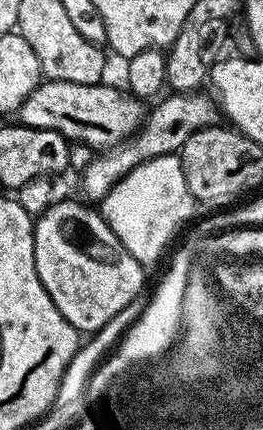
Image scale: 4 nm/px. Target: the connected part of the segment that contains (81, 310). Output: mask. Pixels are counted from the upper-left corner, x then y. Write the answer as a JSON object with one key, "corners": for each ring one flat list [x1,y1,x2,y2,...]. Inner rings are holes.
{"corners":[[62,200,59,202,59,204,54,204,51,206,51,208,46,208,42,212,42,217,39,215,37,219,35,219,34,222,34,257,36,258,36,274,40,274,40,282,44,286,44,290,48,290,48,294,52,298,52,302,56,302,56,310,60,310,60,314,64,314,64,318,69,322,69,324,73,327,78,329,79,333,82,334,93,334,100,329,112,318,116,317,116,314,118,314,120,311,124,310,124,306,127,306,134,298,136,298,137,295,140,295,144,292,144,286,142,286,142,283,145,282,146,276,144,273,144,266,139,260,136,258,132,258,132,254,128,254,128,250,126,247,123,246,123,244,120,242,120,238,116,238,116,234,112,229,108,226,108,222,104,217,102,216,101,211,97,207,91,206,89,203,81,202,82,204,77,204,74,200]]}

